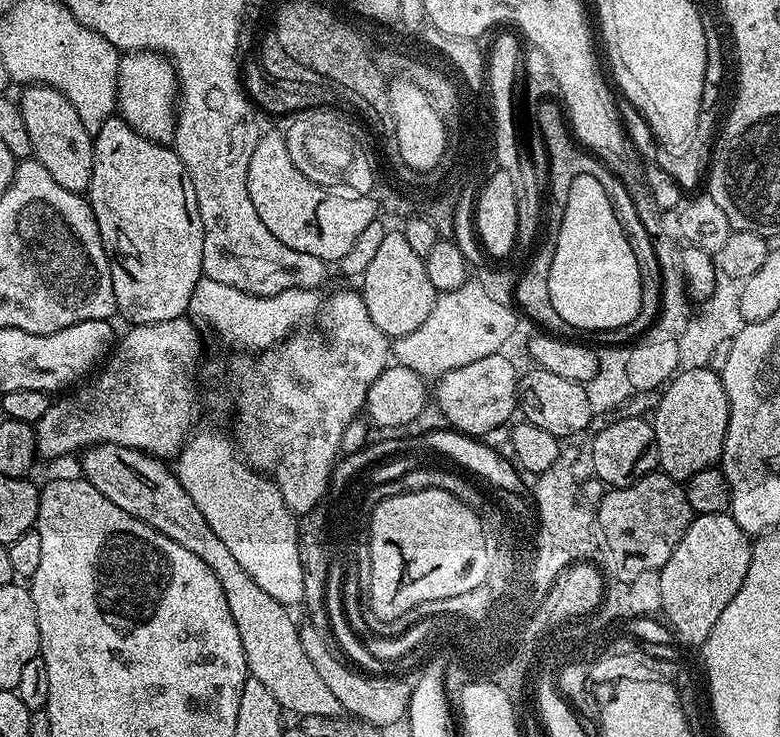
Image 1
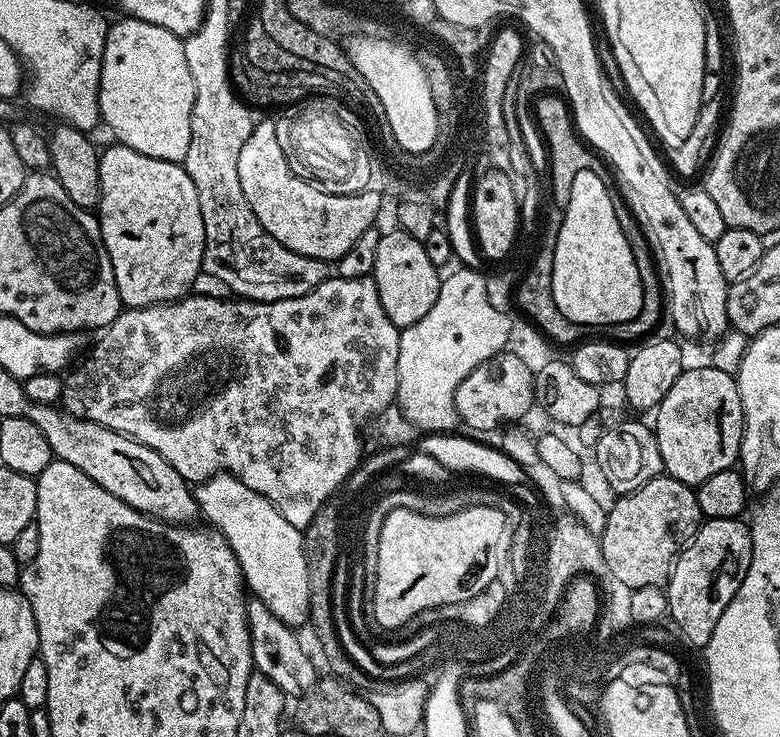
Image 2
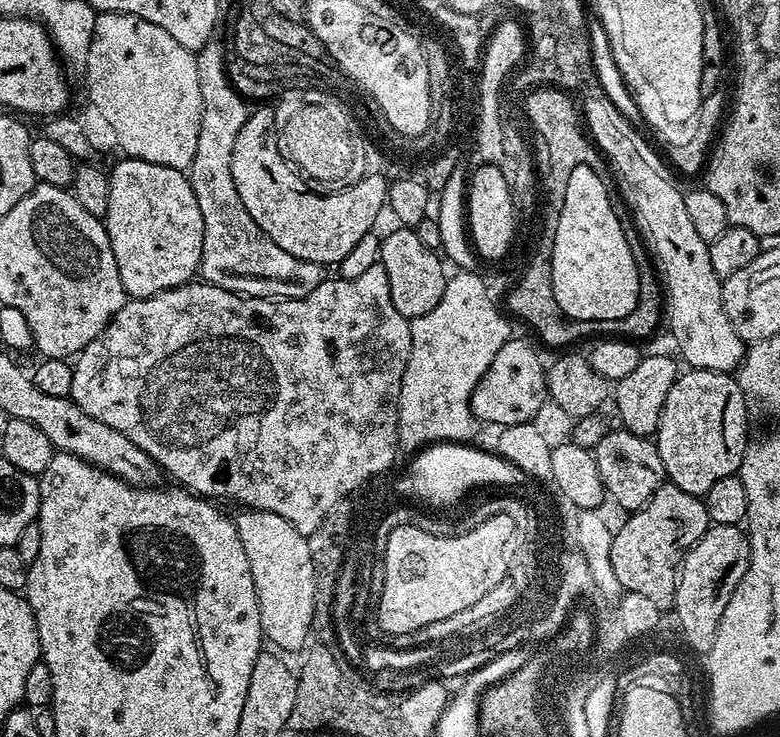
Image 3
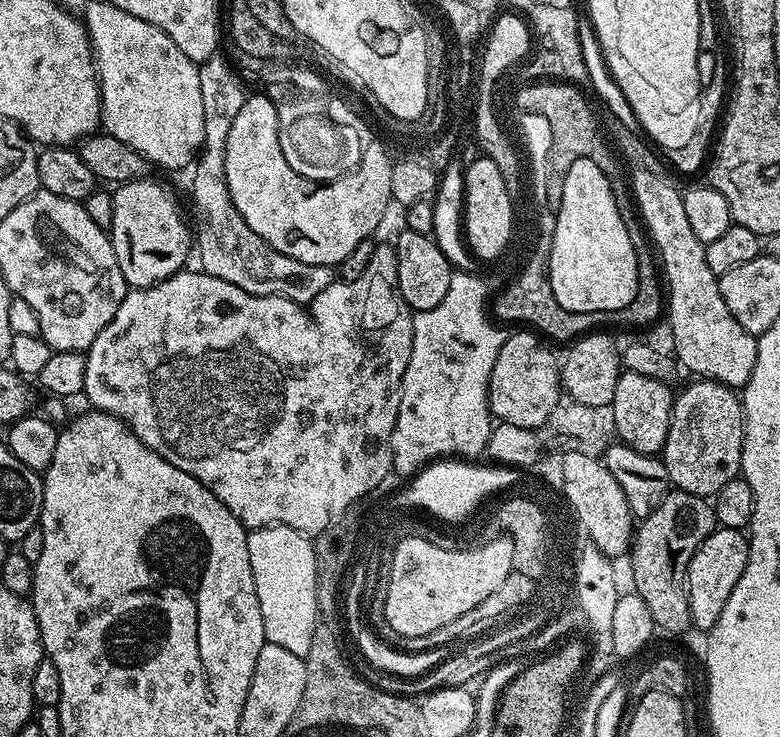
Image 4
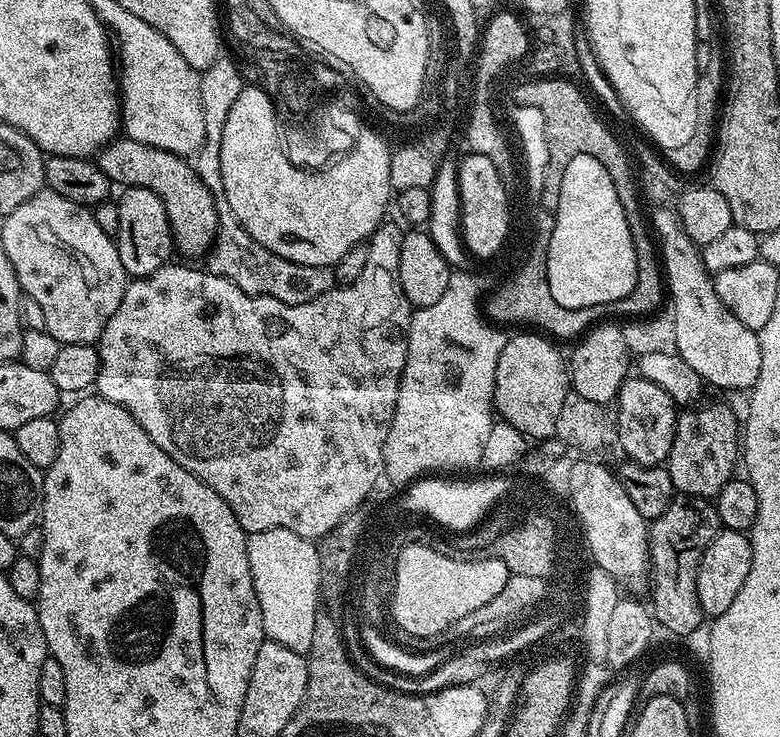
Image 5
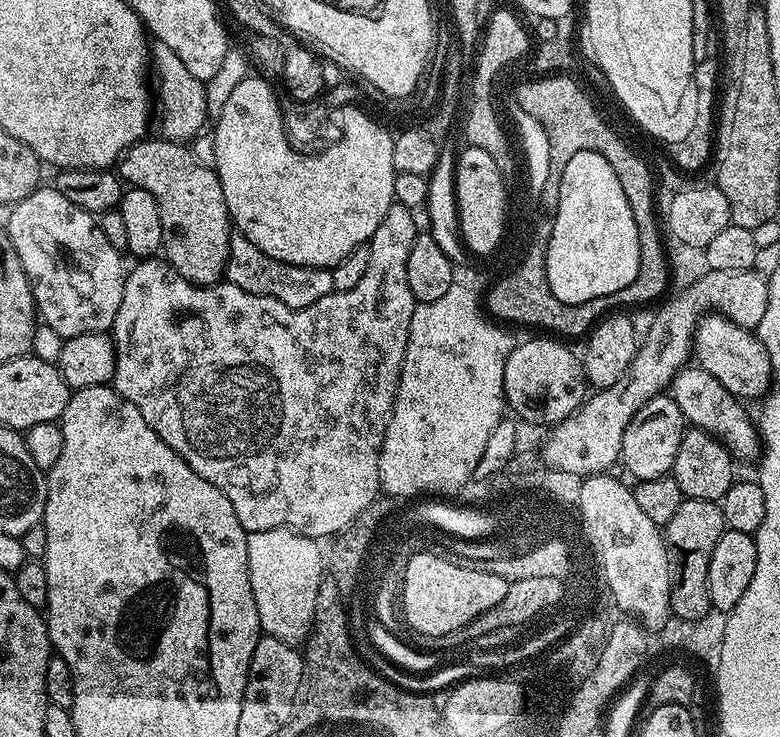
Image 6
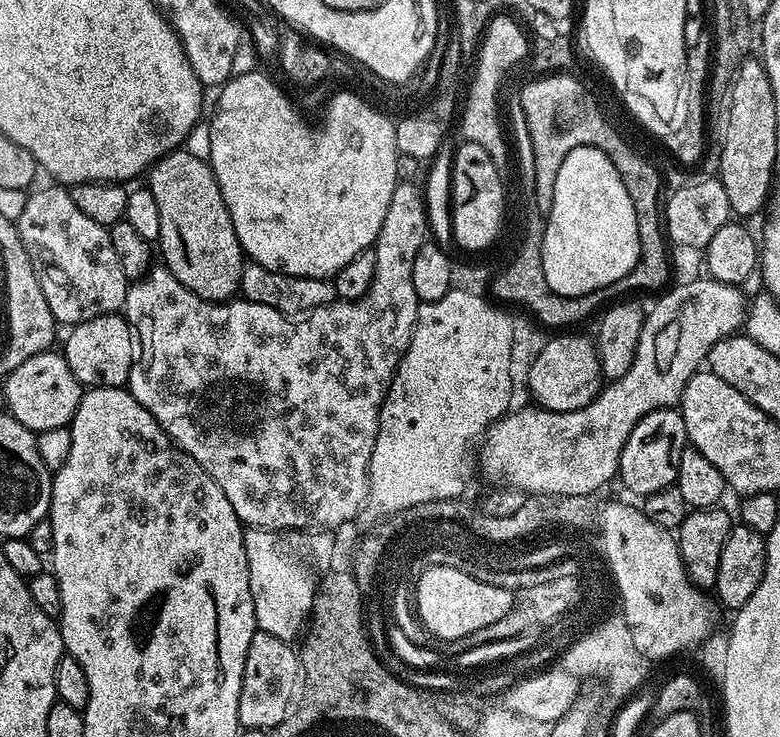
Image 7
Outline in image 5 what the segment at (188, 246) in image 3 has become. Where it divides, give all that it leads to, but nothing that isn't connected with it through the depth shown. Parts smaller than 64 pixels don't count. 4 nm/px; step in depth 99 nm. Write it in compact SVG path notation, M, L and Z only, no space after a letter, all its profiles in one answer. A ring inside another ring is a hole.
M125 187L118 196L118 234L114 237L116 249L122 258L122 266L128 271L129 277L148 276L162 265L169 263L173 255L174 245L172 231L168 225L168 215L158 198L145 188Z

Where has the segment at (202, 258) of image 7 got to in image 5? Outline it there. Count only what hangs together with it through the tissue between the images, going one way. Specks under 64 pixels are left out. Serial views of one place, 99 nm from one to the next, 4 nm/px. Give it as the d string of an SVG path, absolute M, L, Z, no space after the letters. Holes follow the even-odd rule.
M116 138L100 149L98 163L113 185L145 188L158 194L168 215L172 242L177 253L204 258L212 251L216 231L220 229L220 219L216 213L217 197L212 195L202 178L198 178L195 167L183 155L156 149L129 138Z

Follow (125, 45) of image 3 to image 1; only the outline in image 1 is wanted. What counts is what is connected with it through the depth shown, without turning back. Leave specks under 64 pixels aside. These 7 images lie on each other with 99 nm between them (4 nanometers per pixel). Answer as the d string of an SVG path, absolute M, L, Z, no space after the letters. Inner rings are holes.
M149 51L131 52L121 57L117 109L121 119L148 140L169 143L175 137L174 105L178 91L176 69L167 57Z

